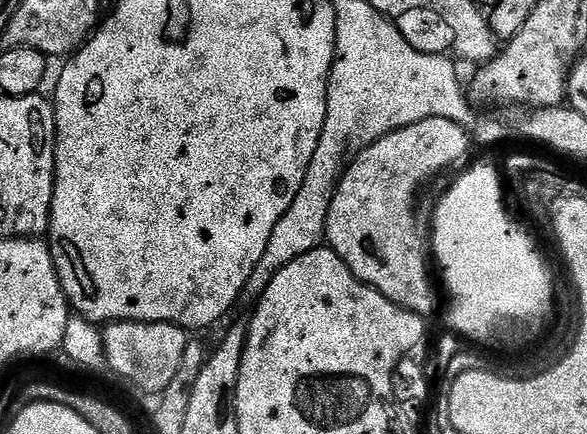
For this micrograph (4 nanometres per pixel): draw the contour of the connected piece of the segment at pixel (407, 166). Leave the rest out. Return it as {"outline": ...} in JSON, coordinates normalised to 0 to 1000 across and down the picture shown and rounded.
{"outline":[[[724,272],[724,281],[710,281],[695,295],[664,304],[647,323],[624,334],[589,380],[564,456],[555,560],[576,585],[581,604],[588,604],[595,622],[601,622],[608,643],[656,677],[656,687],[663,687],[676,705],[709,719],[722,733],[733,730],[733,719],[741,710],[741,673],[734,666],[734,636],[727,629],[731,571],[724,560],[722,537],[721,544],[714,537],[707,459],[714,452],[714,431],[726,415],[772,385],[801,341],[806,341],[806,325],[794,295],[779,290],[779,281],[765,281],[765,272]]]}

